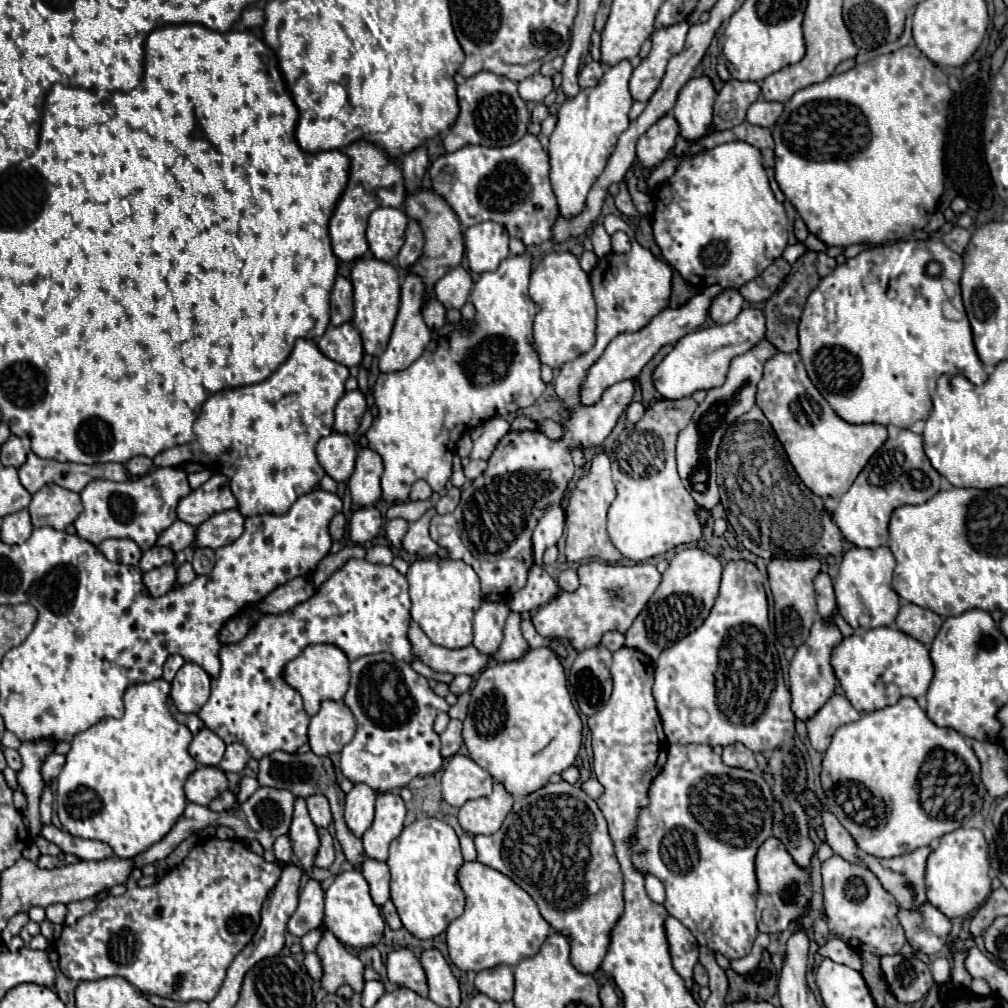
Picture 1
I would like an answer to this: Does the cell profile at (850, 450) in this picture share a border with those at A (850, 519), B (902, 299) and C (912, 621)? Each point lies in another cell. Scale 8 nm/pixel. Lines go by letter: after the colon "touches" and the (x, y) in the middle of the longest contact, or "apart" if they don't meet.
A: touches (862, 468)
B: touches (828, 402)
C: apart

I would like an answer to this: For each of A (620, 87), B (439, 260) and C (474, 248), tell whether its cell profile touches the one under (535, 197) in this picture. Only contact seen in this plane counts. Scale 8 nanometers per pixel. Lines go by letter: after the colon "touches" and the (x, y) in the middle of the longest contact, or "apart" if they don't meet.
A: touches (550, 180)
B: touches (448, 204)
C: touches (491, 220)

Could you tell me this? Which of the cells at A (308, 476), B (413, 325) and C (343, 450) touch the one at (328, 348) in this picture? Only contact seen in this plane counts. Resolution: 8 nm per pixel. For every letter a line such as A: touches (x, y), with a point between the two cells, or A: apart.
A: touches (331, 358)
B: apart
C: apart

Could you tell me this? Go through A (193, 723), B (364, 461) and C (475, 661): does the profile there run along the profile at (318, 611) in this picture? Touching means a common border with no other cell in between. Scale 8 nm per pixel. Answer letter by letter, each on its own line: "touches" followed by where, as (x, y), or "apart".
A: touches (202, 720)
B: apart
C: touches (409, 640)

